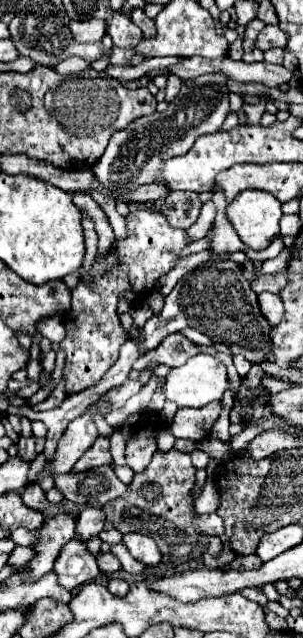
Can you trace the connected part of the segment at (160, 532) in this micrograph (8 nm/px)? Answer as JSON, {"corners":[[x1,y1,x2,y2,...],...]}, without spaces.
{"corners":[[171,449,167,453,163,451,155,451,149,467,141,473,135,473,133,481,127,485,127,491,117,497,115,501,111,501,109,505,105,505,105,513,107,519,115,525,115,529,119,529,121,533,141,533,147,537,153,537,157,541,157,547,161,549,161,553,165,555,173,555,173,557,187,557,191,555,191,551,197,547,199,539,203,535,223,535,225,533,225,525,223,519,219,515,197,515,195,519,191,519,193,515,193,501,191,501,191,489,195,485,195,467,191,463,191,455,189,453,181,453,177,449]]}

